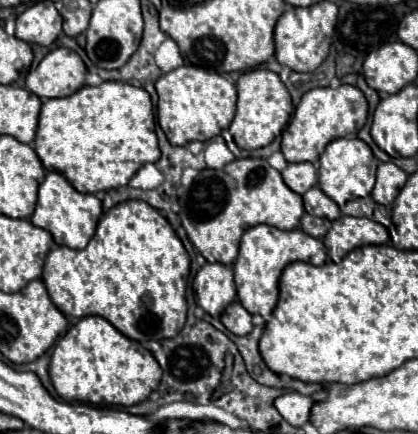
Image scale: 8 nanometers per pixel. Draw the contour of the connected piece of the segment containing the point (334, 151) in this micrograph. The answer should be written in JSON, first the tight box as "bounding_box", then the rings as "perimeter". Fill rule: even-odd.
{"bounding_box":[318,137,381,207],"perimeter":[[[342,137],[334,139],[326,145],[326,151],[319,157],[318,185],[320,189],[334,199],[340,207],[346,201],[366,197],[372,193],[376,181],[376,170],[381,163],[370,151],[370,147],[358,137]]]}

